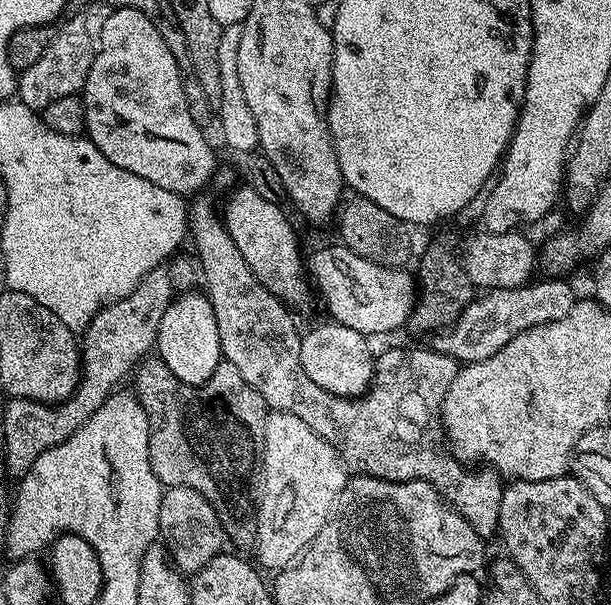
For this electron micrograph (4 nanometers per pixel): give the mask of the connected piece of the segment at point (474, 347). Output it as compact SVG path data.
M544 277L541 283L529 281L522 287L485 290L481 297L473 298L467 309L451 325L431 336L431 350L450 355L457 363L477 363L486 361L486 357L494 357L502 345L510 345L518 333L531 327L546 325L550 321L558 321L570 313L570 309L578 302L578 294L564 277Z

